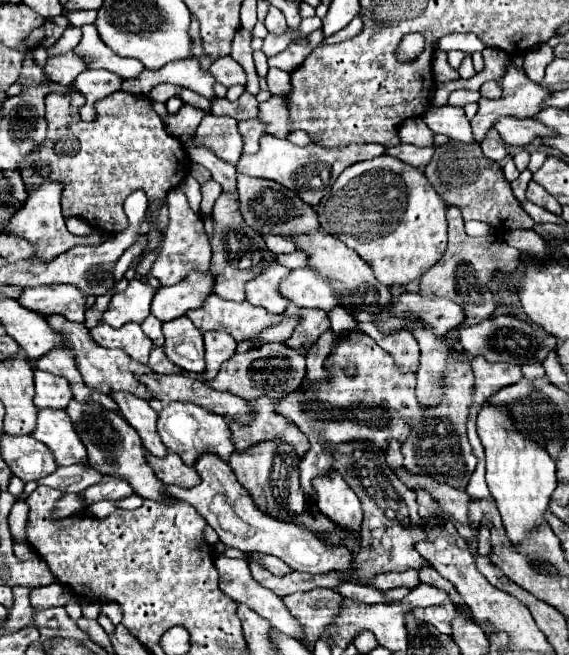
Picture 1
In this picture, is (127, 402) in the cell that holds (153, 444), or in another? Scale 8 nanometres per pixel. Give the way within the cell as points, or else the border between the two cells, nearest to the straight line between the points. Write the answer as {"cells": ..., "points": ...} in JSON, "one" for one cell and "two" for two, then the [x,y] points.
{"cells":"one","points":[[140,422]]}

